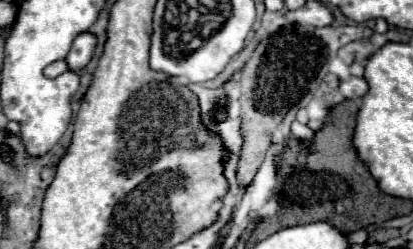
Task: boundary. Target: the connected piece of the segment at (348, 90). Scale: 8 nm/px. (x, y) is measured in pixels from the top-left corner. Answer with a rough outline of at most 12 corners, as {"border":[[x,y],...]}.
{"border":[[363,77],[341,81],[345,99],[361,99],[369,91]]}

